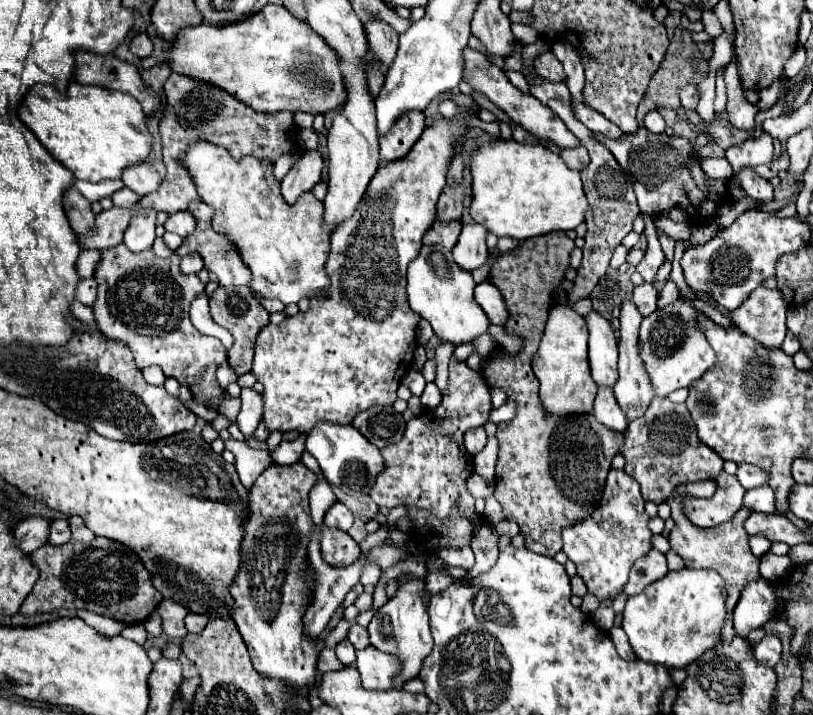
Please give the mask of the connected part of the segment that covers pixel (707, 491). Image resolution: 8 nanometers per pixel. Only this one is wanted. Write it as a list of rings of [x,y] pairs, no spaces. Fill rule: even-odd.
[[[701,480],[698,482],[688,482],[684,486],[680,486],[676,490],[676,496],[670,496],[666,502],[670,504],[672,508],[672,518],[676,518],[676,526],[674,530],[670,532],[670,546],[676,554],[680,554],[686,562],[688,568],[712,568],[716,570],[724,580],[726,580],[726,592],[728,592],[728,600],[726,600],[726,608],[728,612],[734,610],[742,590],[746,584],[750,582],[756,582],[760,580],[760,572],[758,572],[758,560],[752,560],[752,550],[748,546],[748,534],[744,530],[744,520],[748,518],[750,510],[744,506],[740,508],[732,520],[720,524],[720,526],[714,526],[714,528],[700,528],[700,526],[694,526],[686,514],[684,514],[684,496],[691,495],[694,497],[710,497],[714,495],[717,488],[717,484],[714,480]],[[692,552],[696,556],[700,556],[702,560],[692,560]]]

